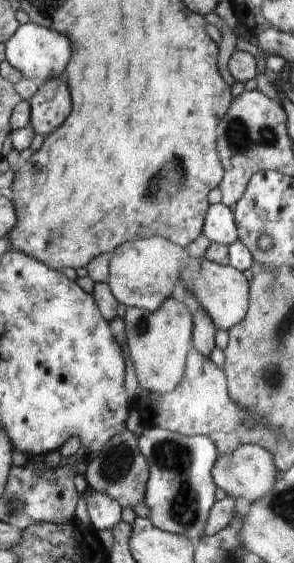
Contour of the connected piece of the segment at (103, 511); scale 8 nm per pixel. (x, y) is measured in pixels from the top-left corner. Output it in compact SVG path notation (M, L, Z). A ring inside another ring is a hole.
M93 491L86 500L89 518L97 530L109 530L121 521L120 504L105 493Z

